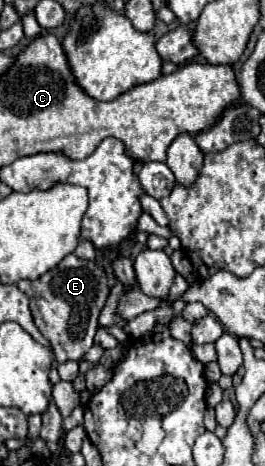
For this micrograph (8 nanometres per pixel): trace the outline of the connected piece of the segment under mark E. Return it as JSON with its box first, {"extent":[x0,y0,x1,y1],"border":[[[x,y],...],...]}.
{"extent":[18,254,108,360],"border":[[[74,254],[66,256],[56,268],[38,280],[20,280],[18,288],[30,298],[30,312],[36,328],[52,342],[56,360],[80,360],[92,346],[98,330],[98,316],[108,300],[106,272],[92,260],[80,260]]]}

